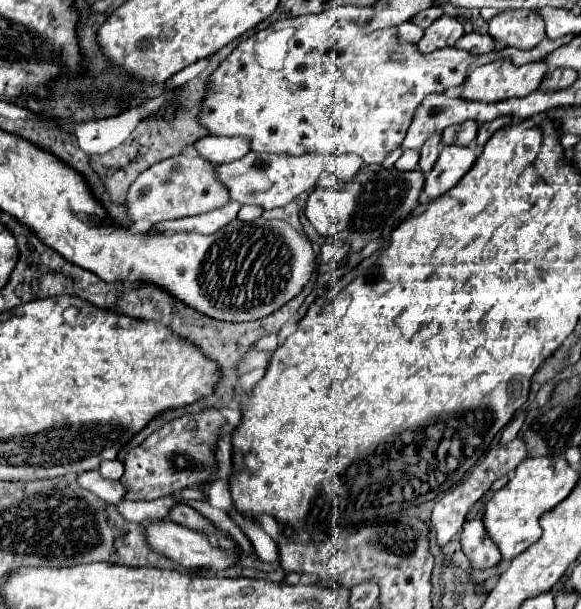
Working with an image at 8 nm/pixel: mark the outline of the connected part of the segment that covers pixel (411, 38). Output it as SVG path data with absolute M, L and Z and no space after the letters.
M405 23L405 25L399 25L399 41L401 43L417 43L421 41L423 37L423 29L413 25L413 23Z

